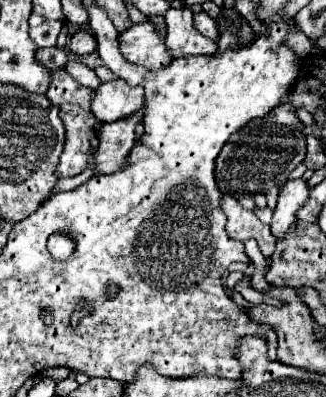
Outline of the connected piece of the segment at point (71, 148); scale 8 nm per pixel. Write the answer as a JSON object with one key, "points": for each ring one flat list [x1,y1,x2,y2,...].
{"points":[[52,71,52,83,50,83,50,89,46,93,46,97,60,107,60,119,64,121,64,127,66,127,66,145,64,145,64,151,60,155,60,163,56,167,56,177,74,177,78,173,82,173,88,165,88,159,92,155,92,145,90,145,90,137,94,135,94,129,96,129,96,121,92,117,92,111,90,111,90,103,92,103,92,97,94,97,94,91,80,85,76,79,72,79,66,71]]}

